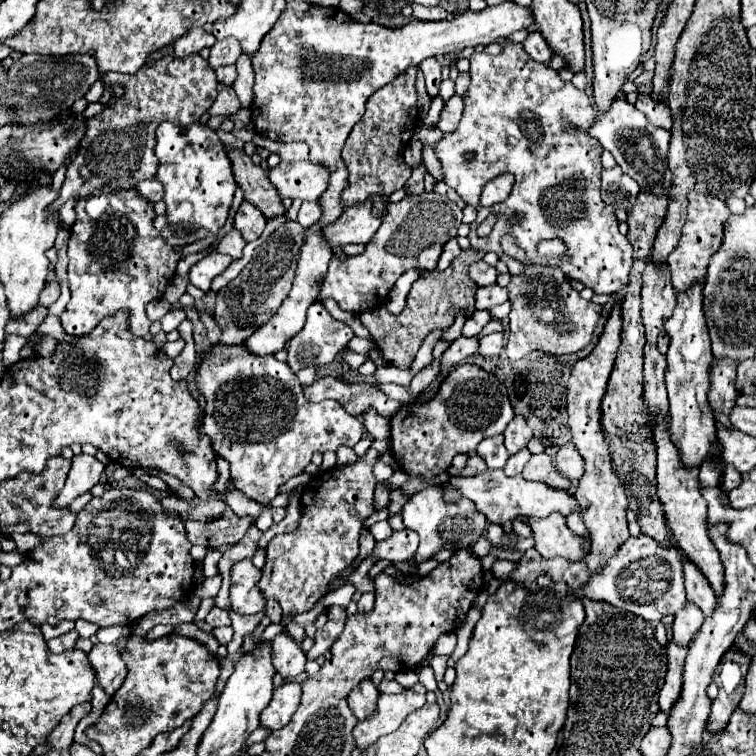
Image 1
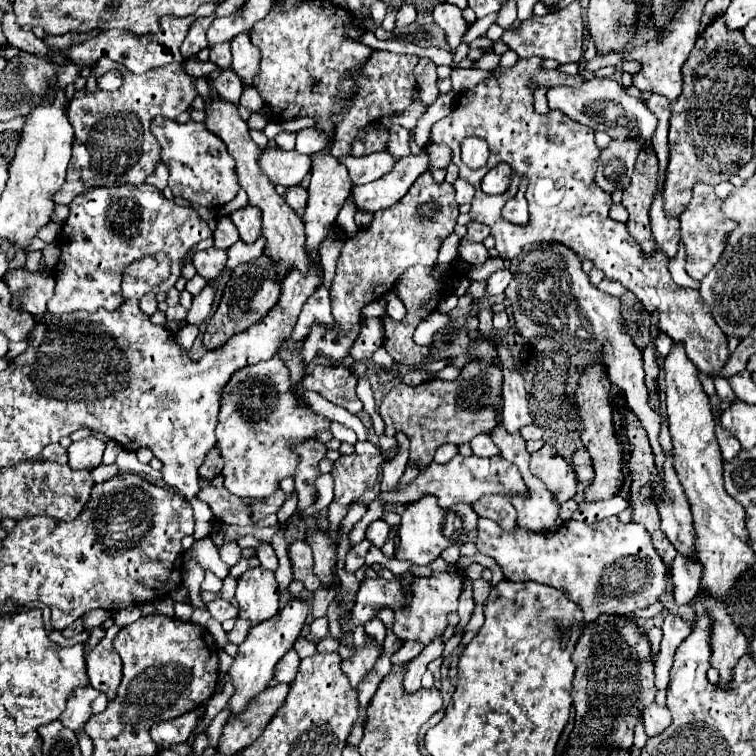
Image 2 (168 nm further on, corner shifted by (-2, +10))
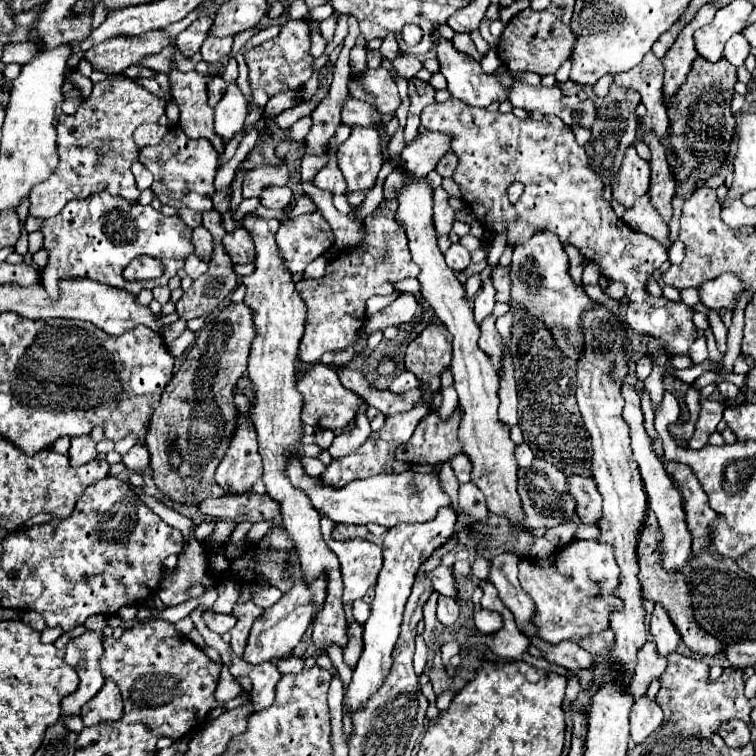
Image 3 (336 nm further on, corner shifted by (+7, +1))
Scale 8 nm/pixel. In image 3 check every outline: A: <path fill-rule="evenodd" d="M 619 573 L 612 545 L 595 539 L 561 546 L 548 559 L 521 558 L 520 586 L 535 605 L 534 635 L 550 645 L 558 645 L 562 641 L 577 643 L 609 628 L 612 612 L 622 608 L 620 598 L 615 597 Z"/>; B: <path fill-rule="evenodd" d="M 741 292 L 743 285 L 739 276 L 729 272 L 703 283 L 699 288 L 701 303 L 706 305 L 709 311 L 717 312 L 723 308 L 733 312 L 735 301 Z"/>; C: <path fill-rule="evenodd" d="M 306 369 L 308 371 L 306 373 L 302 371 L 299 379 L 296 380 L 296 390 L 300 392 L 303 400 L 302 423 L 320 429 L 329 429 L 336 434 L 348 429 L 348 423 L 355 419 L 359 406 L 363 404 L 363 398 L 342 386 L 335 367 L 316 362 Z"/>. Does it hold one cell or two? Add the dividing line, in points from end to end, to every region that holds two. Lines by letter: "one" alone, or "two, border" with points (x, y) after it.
A: one
B: one
C: one

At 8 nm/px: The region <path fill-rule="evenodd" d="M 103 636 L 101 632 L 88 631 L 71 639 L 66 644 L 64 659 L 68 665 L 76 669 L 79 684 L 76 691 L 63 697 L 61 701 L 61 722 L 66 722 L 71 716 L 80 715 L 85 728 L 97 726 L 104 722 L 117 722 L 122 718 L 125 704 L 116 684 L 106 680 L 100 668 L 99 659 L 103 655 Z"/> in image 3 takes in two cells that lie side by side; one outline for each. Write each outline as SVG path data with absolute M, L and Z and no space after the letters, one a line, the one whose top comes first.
M88 631L71 639L66 644L64 659L76 669L79 684L76 691L63 697L61 701L61 722L71 716L80 715L83 705L100 692L106 679L100 668L99 659L103 655L103 636L101 632Z
M107 680L91 701L83 705L81 717L85 728L104 722L117 722L122 718L125 704L116 684Z

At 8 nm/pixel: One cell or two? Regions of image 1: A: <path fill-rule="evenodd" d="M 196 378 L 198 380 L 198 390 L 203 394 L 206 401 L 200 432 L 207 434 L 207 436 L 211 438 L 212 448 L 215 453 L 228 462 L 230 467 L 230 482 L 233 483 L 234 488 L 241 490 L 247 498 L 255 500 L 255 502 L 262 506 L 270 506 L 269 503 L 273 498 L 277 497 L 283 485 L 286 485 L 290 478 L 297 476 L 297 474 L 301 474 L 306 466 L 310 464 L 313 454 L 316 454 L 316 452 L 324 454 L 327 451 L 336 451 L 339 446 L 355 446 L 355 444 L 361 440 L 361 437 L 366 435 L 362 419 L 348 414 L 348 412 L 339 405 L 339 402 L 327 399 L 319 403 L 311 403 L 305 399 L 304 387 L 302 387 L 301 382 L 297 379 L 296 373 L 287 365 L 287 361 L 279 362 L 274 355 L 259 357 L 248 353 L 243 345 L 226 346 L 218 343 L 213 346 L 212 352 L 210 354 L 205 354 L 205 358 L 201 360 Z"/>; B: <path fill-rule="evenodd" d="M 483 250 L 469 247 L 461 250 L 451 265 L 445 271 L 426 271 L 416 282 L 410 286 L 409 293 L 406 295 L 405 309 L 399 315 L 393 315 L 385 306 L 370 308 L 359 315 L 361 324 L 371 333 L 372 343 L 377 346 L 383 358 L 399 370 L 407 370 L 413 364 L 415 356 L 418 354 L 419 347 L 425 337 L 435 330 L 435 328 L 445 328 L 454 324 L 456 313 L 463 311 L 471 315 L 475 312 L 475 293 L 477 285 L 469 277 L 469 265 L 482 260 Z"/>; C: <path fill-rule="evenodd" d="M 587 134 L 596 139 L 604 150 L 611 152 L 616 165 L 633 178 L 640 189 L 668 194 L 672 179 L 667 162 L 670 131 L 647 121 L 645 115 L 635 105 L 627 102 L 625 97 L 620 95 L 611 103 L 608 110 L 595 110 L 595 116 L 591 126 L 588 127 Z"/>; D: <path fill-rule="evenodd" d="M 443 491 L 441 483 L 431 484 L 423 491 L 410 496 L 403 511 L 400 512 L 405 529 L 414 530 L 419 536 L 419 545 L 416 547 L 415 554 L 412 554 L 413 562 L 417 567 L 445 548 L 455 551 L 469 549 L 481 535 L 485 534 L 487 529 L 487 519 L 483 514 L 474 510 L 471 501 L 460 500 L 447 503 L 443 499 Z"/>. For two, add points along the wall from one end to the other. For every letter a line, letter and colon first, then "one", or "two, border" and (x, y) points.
A: one
B: one
C: one
D: one

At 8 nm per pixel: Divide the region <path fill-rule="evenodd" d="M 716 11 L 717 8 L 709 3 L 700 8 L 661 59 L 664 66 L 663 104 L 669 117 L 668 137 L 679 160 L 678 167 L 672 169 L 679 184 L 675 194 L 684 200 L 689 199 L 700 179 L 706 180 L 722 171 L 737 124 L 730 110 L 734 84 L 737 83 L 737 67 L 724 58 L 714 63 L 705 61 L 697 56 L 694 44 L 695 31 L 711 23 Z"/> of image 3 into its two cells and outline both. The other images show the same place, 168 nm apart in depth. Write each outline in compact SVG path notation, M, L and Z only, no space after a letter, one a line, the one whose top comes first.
M706 4L696 13L694 19L686 24L680 31L676 42L662 60L664 66L663 104L669 108L671 99L678 94L681 85L688 78L692 63L696 60L696 48L694 44L694 33L700 27L712 22L717 8L713 4Z
M697 56L688 72L686 82L681 85L678 94L671 99L667 108L668 137L679 160L678 167L672 169L679 184L675 194L684 200L689 199L700 179L706 180L722 171L722 165L727 162L728 147L737 124L730 110L735 83L737 67L729 61L723 58L711 63Z

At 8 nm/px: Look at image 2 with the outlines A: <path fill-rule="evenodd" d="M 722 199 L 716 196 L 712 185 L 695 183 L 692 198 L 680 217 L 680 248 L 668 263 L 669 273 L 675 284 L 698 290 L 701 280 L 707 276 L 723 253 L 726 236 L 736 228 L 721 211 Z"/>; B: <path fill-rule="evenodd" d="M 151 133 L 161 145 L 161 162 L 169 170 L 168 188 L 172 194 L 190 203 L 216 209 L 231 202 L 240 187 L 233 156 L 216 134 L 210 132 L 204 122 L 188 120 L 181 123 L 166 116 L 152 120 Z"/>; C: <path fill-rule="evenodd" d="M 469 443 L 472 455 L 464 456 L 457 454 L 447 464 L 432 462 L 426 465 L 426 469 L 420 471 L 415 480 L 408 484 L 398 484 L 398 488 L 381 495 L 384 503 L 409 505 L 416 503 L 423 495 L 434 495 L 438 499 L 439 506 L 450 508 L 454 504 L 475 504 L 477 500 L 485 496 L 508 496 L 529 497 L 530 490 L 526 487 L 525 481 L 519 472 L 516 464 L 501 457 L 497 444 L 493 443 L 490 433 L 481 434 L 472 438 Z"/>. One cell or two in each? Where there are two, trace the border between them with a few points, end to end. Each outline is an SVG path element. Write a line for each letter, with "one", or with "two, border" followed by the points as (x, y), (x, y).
A: two, border (681, 242), (685, 255), (684, 270), (691, 278), (700, 282)
B: one
C: two, border (472, 455), (486, 456), (499, 455)

